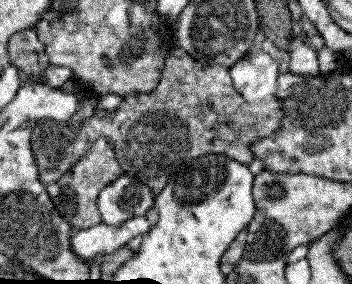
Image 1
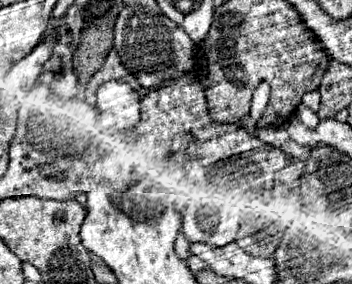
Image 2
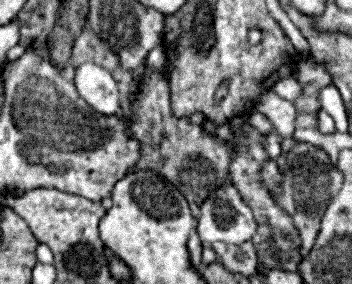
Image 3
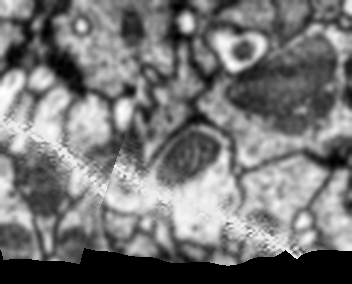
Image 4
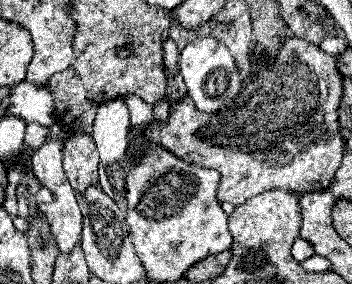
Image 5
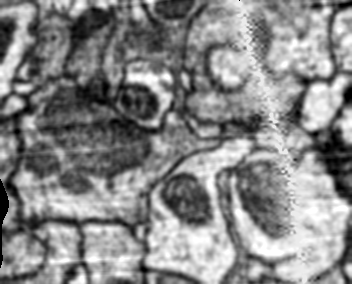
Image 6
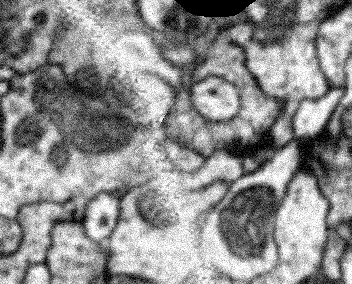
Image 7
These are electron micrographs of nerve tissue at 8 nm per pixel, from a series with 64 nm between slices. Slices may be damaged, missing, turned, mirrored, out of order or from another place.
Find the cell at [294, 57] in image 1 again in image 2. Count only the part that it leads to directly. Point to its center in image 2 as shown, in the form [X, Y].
[64, 87]

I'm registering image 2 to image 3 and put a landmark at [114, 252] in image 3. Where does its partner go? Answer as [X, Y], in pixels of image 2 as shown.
[101, 258]

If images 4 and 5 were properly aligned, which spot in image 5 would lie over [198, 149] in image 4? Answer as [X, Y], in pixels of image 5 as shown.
[173, 190]

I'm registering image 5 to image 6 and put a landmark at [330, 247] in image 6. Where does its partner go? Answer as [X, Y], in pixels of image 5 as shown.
[60, 244]

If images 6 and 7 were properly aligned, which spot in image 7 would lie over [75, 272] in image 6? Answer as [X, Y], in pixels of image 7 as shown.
[35, 276]

